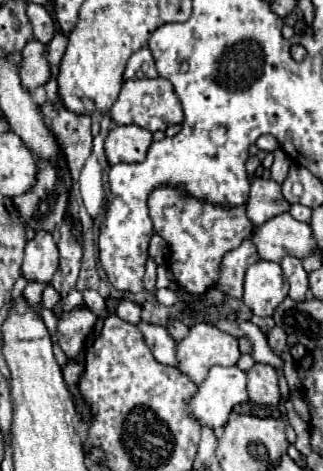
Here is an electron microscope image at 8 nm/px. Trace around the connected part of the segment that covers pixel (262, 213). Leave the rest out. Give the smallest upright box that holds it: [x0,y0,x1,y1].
[247,178,289,226]

